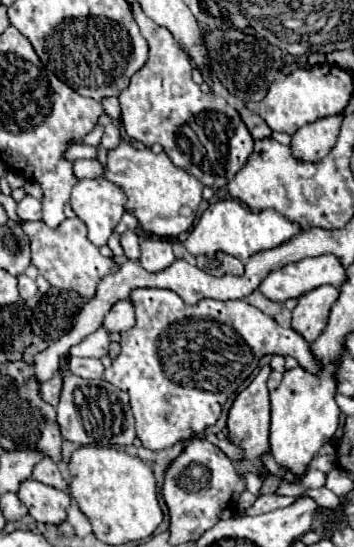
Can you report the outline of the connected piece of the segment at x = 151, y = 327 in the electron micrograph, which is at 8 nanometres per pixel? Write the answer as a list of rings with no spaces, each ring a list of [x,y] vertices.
[[[133,289],[129,299],[135,307],[137,323],[129,331],[121,333],[121,353],[113,361],[111,369],[105,371],[105,379],[117,389],[129,393],[137,421],[137,437],[147,449],[167,449],[215,425],[229,393],[237,391],[237,387],[259,365],[259,359],[267,353],[283,357],[291,355],[307,371],[319,369],[317,359],[309,351],[309,343],[297,331],[281,327],[275,319],[267,317],[243,299],[225,303],[201,299],[195,305],[185,305],[183,299],[169,289]]]

